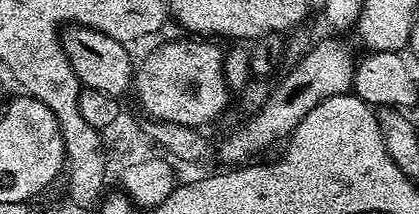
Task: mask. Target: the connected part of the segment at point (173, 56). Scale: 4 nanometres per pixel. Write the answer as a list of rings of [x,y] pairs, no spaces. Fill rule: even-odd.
[[[182,37],[171,43],[162,43],[155,51],[150,51],[137,64],[132,84],[133,94],[138,94],[138,103],[150,114],[151,120],[175,122],[176,125],[197,129],[216,118],[226,107],[231,92],[226,86],[226,68],[223,48],[218,48],[214,41],[203,41],[198,37]]]

